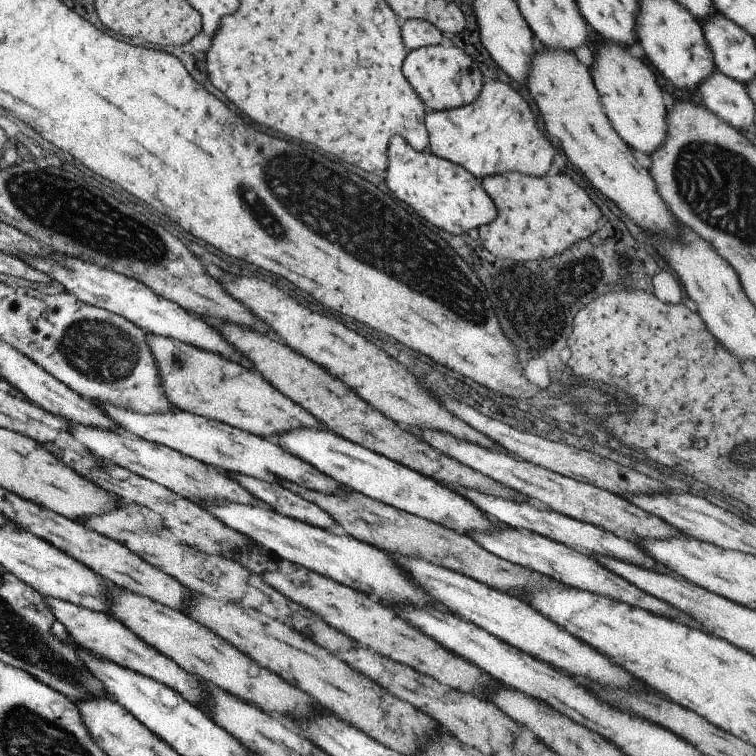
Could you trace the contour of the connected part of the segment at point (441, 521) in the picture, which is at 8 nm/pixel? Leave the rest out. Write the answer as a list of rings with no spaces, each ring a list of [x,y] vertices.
[[[297,429],[276,435],[271,439],[290,455],[296,456],[314,469],[326,474],[340,485],[349,487],[383,504],[398,508],[422,519],[454,530],[457,534],[489,533],[503,524],[487,517],[472,502],[453,489],[415,472],[386,456],[374,453],[357,443],[337,436],[329,429]]]

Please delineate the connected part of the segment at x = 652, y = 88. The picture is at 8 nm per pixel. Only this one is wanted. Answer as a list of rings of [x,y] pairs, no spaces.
[[[599,44],[589,66],[590,75],[603,112],[613,130],[627,146],[650,156],[653,150],[658,149],[657,146],[663,142],[665,136],[665,104],[659,90],[661,87],[657,85],[653,72],[639,58],[635,58],[636,50],[629,50],[625,45]]]

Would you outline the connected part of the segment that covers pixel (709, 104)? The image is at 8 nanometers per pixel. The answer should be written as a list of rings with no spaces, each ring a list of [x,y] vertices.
[[[714,70],[696,88],[702,94],[703,106],[723,122],[739,130],[753,125],[753,101],[743,83]]]

